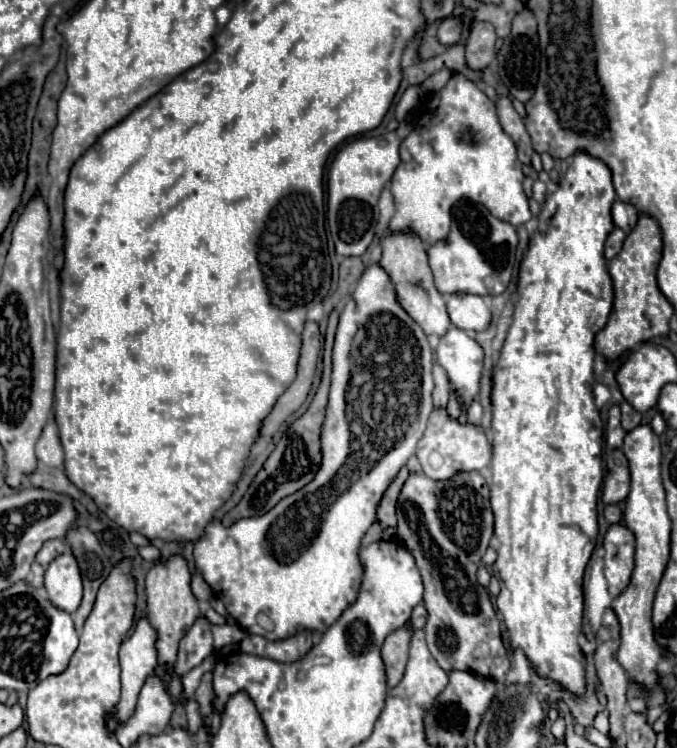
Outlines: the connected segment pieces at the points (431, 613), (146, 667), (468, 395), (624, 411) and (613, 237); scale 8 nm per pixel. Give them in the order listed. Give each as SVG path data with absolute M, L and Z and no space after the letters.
M471 471L455 473L455 477L445 481L435 481L425 477L423 473L409 473L397 499L397 537L413 555L417 569L423 577L423 603L427 609L427 625L423 631L435 661L445 671L463 669L495 681L497 687L505 685L511 659L503 645L501 627L495 609L489 601L489 593L477 583L477 569L481 567L481 557L485 555L485 549L489 547L489 541L493 537L493 513L489 505L489 485L485 477L477 471Z
M143 613L139 617L133 633L121 643L119 663L121 663L121 685L123 685L121 699L119 699L119 703L111 711L105 713L105 723L115 721L115 727L125 725L131 719L131 713L135 711L137 697L139 697L139 691L143 687L143 681L147 681L147 677L153 675L155 665L157 665L157 633L155 633L155 627L147 621L147 613Z
M449 327L441 337L435 351L437 361L445 367L449 383L457 389L457 395L469 405L479 393L479 379L483 369L483 349L463 329Z
M623 401L621 403L621 423L623 423L623 429L631 431L631 429L635 429L639 425L639 421L641 421L641 413L635 411L627 401Z
M615 227L615 229L609 233L607 241L605 241L605 259L613 259L613 257L619 253L619 249L621 249L621 245L623 245L623 239L625 239L625 233L623 233L619 227Z

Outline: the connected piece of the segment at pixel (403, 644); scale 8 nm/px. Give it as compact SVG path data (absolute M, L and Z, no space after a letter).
M409 623L391 633L383 647L381 647L381 659L385 663L385 675L387 675L387 687L395 687L405 671L407 663L407 649L409 649L409 639L411 639L411 629Z

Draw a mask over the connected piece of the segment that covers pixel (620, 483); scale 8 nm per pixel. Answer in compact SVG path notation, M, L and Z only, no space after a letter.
M611 451L607 455L607 477L603 485L603 503L621 503L629 495L629 467L621 451Z

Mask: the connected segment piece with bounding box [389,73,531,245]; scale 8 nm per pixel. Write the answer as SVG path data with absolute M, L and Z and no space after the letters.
M453 73L449 83L433 97L437 97L437 109L429 111L429 107L425 107L419 127L415 127L399 147L401 165L397 167L391 179L391 193L395 197L395 215L389 223L389 229L417 233L425 245L441 241L449 233L451 207L463 197L471 201L481 201L495 217L515 227L529 221L531 211L527 195L523 191L525 175L521 171L521 161L517 159L515 143L511 141L511 137L507 137L507 133L503 133L503 127L497 121L495 103L461 73Z

